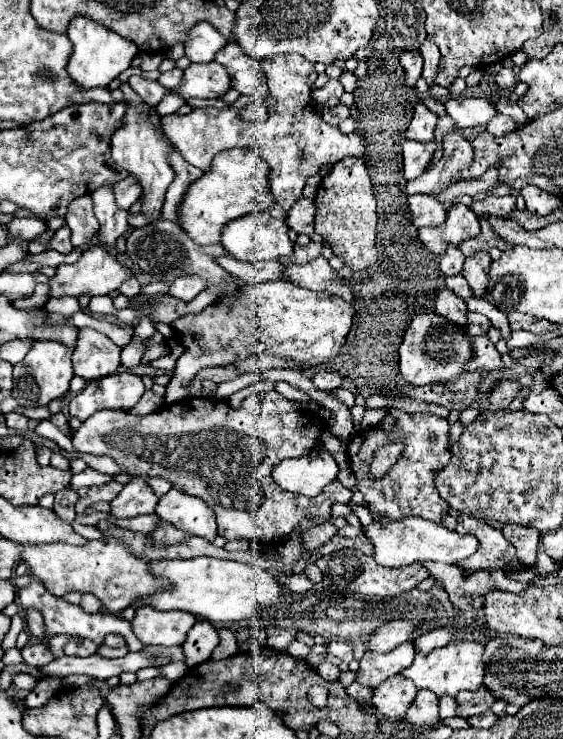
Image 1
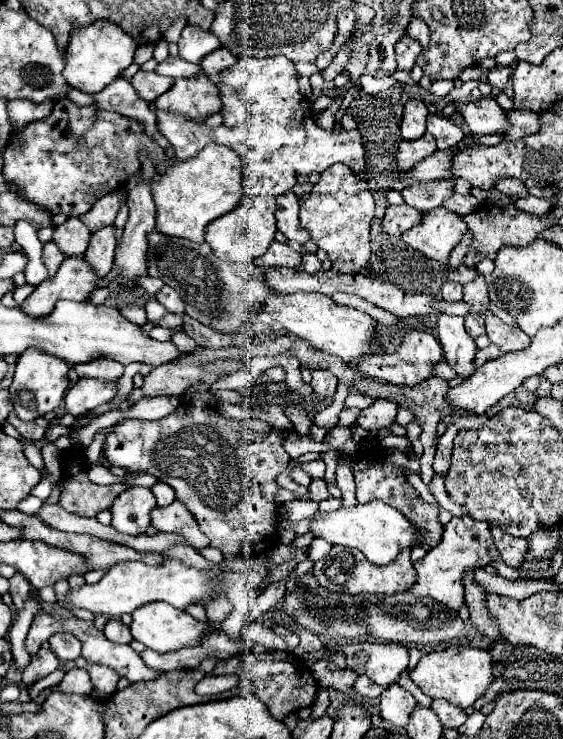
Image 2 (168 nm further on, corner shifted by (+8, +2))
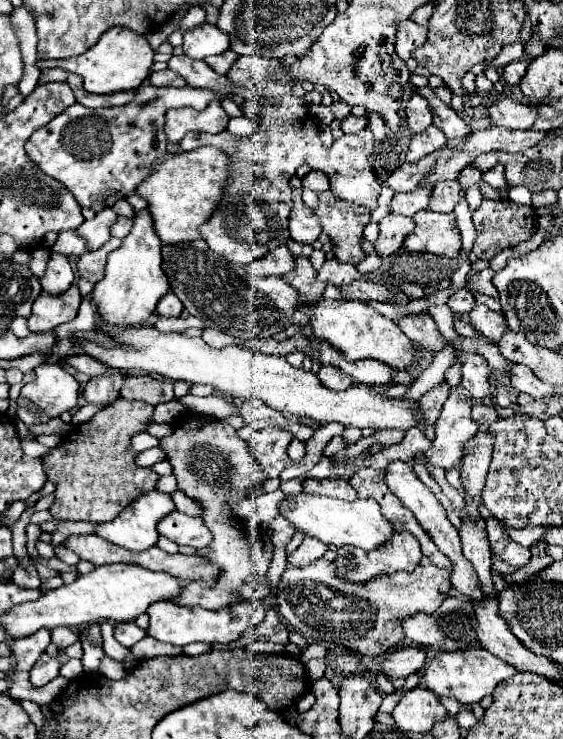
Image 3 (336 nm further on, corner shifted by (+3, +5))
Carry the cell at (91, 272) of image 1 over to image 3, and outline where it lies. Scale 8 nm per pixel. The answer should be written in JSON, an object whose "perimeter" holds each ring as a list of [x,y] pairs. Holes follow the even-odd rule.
{"perimeter":[[[72,283],[68,291],[60,295],[40,293],[32,305],[32,315],[28,317],[28,327],[32,333],[50,331],[62,323],[68,323],[76,317],[80,305],[78,285]]]}

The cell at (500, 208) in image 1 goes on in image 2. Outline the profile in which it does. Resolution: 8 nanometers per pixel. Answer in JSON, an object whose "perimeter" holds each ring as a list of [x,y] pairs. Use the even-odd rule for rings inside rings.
{"perimeter":[[[453,192],[451,198],[447,198],[447,200],[443,202],[443,208],[447,208],[449,212],[457,212],[459,216],[465,216],[465,214],[469,214],[469,212],[475,212],[475,210],[479,208],[479,204],[481,204],[481,202],[479,202],[477,198],[473,198],[471,194],[461,196],[461,194]]]}

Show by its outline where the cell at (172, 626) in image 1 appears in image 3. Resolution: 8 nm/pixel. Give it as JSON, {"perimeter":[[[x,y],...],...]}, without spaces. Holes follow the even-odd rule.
{"perimeter":[[[156,601],[150,605],[150,625],[146,629],[148,637],[154,637],[156,641],[170,643],[184,647],[188,643],[204,641],[204,643],[230,643],[238,639],[246,629],[250,629],[250,615],[256,609],[252,601],[240,601],[230,607],[218,609],[218,611],[206,611],[200,607],[180,607],[174,601]]]}

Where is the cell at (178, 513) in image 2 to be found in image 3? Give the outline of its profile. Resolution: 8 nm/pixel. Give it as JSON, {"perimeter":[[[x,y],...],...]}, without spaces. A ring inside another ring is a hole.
{"perimeter":[[[180,511],[168,513],[158,523],[158,533],[176,541],[178,545],[190,545],[196,549],[208,547],[212,543],[212,533],[200,517],[190,517]]]}

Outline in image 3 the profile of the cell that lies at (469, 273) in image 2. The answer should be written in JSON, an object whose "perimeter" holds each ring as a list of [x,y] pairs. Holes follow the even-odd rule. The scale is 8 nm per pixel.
{"perimeter":[[[472,269],[466,275],[466,287],[470,291],[476,291],[476,293],[484,293],[484,295],[498,297],[498,291],[492,285],[492,277],[494,277],[494,271],[492,269],[482,269],[482,271],[474,271]]]}

